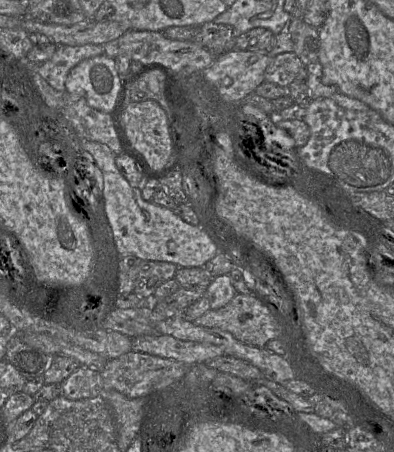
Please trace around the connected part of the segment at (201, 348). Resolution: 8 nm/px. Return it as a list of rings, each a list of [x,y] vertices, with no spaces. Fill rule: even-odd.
[[[145,334],[132,338],[132,350],[162,358],[174,359],[186,365],[224,355],[223,349],[210,343],[186,341],[166,334]]]

